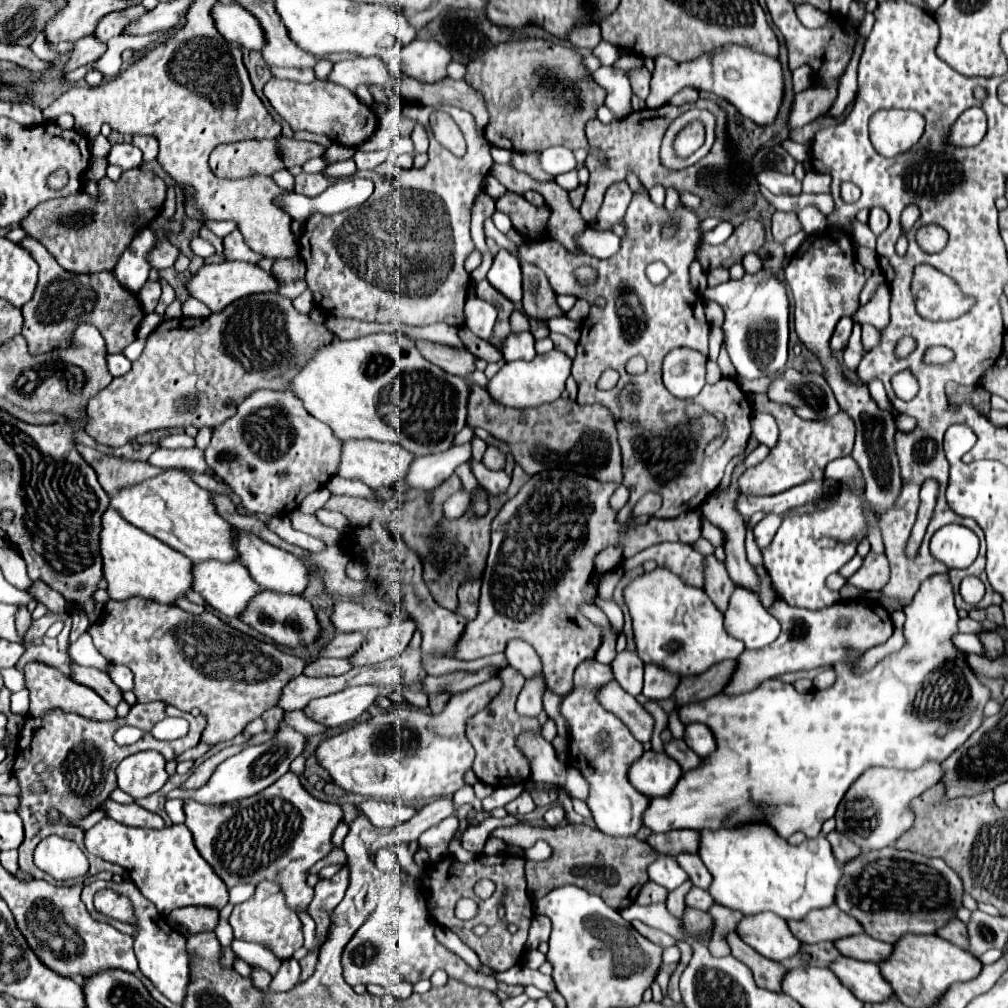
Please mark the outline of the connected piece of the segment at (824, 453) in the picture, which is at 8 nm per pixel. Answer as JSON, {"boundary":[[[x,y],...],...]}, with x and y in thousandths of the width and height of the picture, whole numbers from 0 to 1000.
{"boundary":[[[746,391],[744,399],[748,407],[762,409],[770,415],[772,425],[774,425],[774,435],[758,458],[754,458],[748,464],[742,464],[732,474],[732,482],[736,490],[748,490],[748,492],[762,490],[764,492],[764,490],[778,488],[790,480],[796,480],[804,474],[815,474],[817,462],[823,456],[841,452],[845,448],[849,421],[847,417],[843,417],[843,413],[839,413],[839,409],[831,409],[829,413],[821,417],[796,417],[790,413],[790,409],[782,401],[770,401],[762,397],[758,391]]]}

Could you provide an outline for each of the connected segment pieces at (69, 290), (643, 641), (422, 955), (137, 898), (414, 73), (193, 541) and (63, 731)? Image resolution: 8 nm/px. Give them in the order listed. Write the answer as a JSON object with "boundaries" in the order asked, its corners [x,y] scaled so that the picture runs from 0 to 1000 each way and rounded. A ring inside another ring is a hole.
{"boundaries":[[[[28,234],[26,238],[22,238],[22,244],[34,254],[39,264],[38,286],[34,288],[32,298],[28,298],[22,304],[22,333],[28,339],[30,351],[46,351],[54,345],[65,345],[65,341],[69,341],[71,337],[73,325],[77,325],[79,319],[89,319],[101,329],[107,343],[107,351],[117,351],[135,337],[135,329],[143,315],[143,308],[135,292],[121,286],[121,282],[115,278],[111,270],[71,272],[60,266],[54,254],[38,238]]],[[[661,563],[631,573],[619,585],[619,593],[629,617],[631,647],[643,659],[655,659],[673,671],[690,671],[716,655],[734,651],[738,645],[738,639],[718,625],[718,609],[708,603],[700,587],[679,579]]],[[[399,879],[391,889],[379,893],[373,899],[373,903],[363,911],[361,921],[357,921],[351,927],[351,931],[343,937],[339,946],[339,960],[343,974],[347,978],[369,974],[385,980],[397,972],[415,974],[419,970],[427,970],[431,962],[438,960],[444,964],[446,970],[492,984],[494,974],[488,968],[470,964],[456,948],[452,948],[440,937],[437,937],[431,929],[431,919],[433,917],[429,917],[429,911],[425,909],[423,901],[417,901],[417,885]],[[377,927],[379,931],[373,933],[373,929]]],[[[93,873],[91,877],[83,879],[81,883],[81,895],[85,897],[87,905],[91,907],[91,911],[95,913],[101,913],[101,915],[107,915],[107,917],[113,917],[119,925],[123,927],[129,927],[133,929],[133,944],[135,950],[137,950],[137,958],[139,958],[139,964],[173,996],[181,998],[183,990],[185,990],[185,980],[188,978],[188,944],[185,940],[185,933],[183,929],[171,921],[165,911],[153,901],[153,897],[149,897],[141,887],[139,883],[135,881],[133,875],[121,875],[121,877],[115,877],[115,875],[103,875],[103,873]],[[103,881],[109,881],[113,883],[115,887],[121,887],[125,889],[129,895],[131,895],[131,903],[133,903],[133,909],[135,909],[135,917],[127,917],[127,915],[119,915],[115,911],[109,911],[109,909],[103,909],[101,905],[97,905],[91,897],[91,891],[97,883],[103,883]]],[[[411,40],[399,48],[399,71],[417,81],[435,81],[442,77],[446,52],[433,40]]],[[[167,464],[161,470],[147,474],[145,478],[123,484],[109,492],[109,502],[123,512],[129,520],[157,534],[169,544],[187,552],[192,560],[204,556],[236,558],[232,522],[216,512],[208,486],[198,484],[190,472],[179,464]]],[[[161,696],[135,698],[135,700],[131,700],[131,704],[125,712],[115,712],[111,716],[83,714],[81,710],[63,706],[60,702],[52,702],[44,710],[26,710],[26,714],[20,722],[20,728],[18,728],[16,754],[14,754],[14,762],[12,762],[12,766],[18,774],[18,780],[20,780],[16,806],[18,806],[18,810],[22,810],[22,815],[24,815],[24,835],[22,835],[22,841],[18,841],[20,863],[30,867],[32,871],[46,873],[50,877],[58,877],[58,879],[75,877],[75,873],[67,873],[67,875],[54,873],[50,867],[36,861],[32,855],[32,845],[34,845],[36,837],[46,829],[56,827],[56,829],[62,829],[62,831],[67,831],[73,835],[83,833],[83,823],[79,823],[77,819],[65,819],[62,815],[58,819],[48,817],[44,812],[46,802],[58,802],[62,806],[62,812],[67,812],[71,815],[89,810],[97,802],[97,798],[101,798],[101,794],[107,794],[109,788],[117,782],[113,764],[125,750],[135,748],[139,744],[157,744],[159,748],[165,750],[165,754],[173,754],[181,746],[185,746],[187,742],[192,742],[198,736],[202,722],[204,722],[204,712],[200,708],[190,710],[188,706],[181,706],[181,704],[177,704],[169,698],[161,698]],[[169,708],[183,708],[183,712],[188,716],[187,728],[183,732],[169,734],[169,736],[153,732],[149,728],[149,724],[153,722],[155,716],[167,712]],[[121,720],[135,720],[143,728],[131,740],[117,740],[113,736],[113,728]],[[36,760],[42,760],[42,768],[36,766]]]]}

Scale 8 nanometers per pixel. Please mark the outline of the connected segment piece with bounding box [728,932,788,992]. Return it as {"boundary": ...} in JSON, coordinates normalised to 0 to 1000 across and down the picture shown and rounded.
{"boundary":[[[730,925],[722,929],[722,937],[726,940],[726,948],[738,954],[748,964],[748,972],[752,978],[764,980],[766,984],[776,984],[776,972],[782,966],[782,962],[776,956],[760,952],[758,948],[748,944],[748,940],[736,935],[736,931]]]}

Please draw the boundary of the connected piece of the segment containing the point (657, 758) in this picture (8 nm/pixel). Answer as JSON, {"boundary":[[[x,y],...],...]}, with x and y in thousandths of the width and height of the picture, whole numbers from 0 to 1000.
{"boundary":[[[647,744],[639,746],[639,750],[625,762],[627,780],[643,792],[665,790],[675,772],[677,764],[673,762],[673,756]]]}

